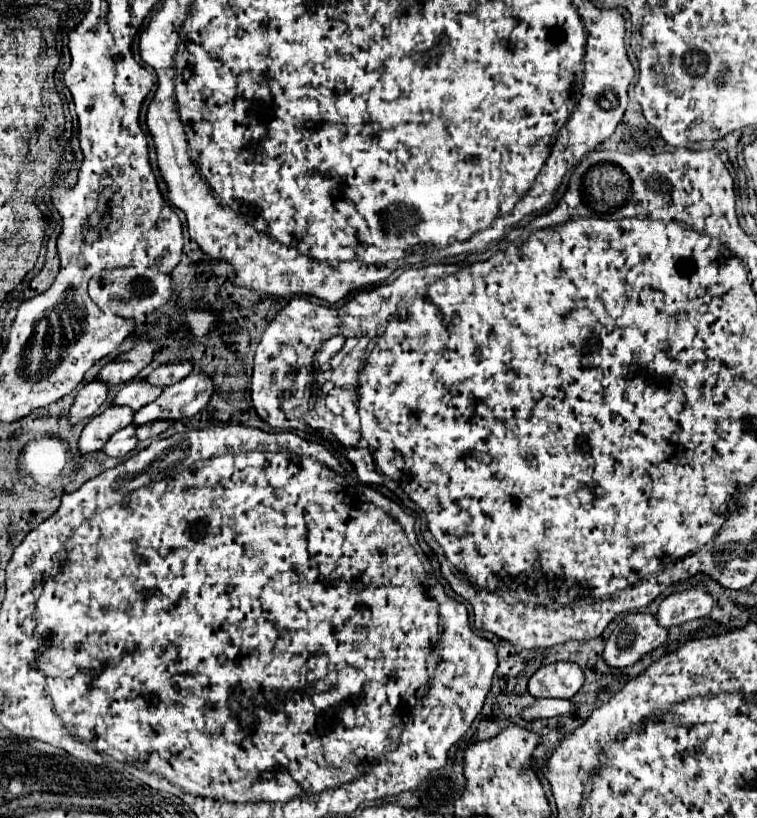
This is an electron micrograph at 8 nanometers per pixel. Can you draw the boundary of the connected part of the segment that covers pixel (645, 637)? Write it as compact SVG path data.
M634 612L626 614L606 640L604 660L612 668L626 668L640 658L660 648L666 642L668 630L658 626L656 616Z

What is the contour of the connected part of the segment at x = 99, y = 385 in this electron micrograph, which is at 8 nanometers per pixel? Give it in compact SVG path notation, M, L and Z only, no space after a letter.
M92 380L92 382L86 382L86 386L80 388L72 408L70 408L70 422L76 424L80 422L82 418L88 418L88 416L94 416L96 410L104 404L106 396L108 396L108 384L102 382L102 380Z

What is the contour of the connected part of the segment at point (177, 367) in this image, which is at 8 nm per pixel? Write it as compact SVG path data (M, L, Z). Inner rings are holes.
M190 360L168 362L168 364L158 366L158 368L148 376L148 382L164 388L164 386L170 386L170 384L182 380L186 374L190 374L190 370L192 370L192 362L190 362Z

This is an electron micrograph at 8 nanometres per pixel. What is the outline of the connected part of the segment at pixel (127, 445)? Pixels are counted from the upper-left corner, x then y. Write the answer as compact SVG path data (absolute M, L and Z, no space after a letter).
M130 424L126 428L122 428L118 434L114 434L106 446L104 452L108 456L126 456L128 452L132 452L138 446L138 438L136 438L136 426Z

